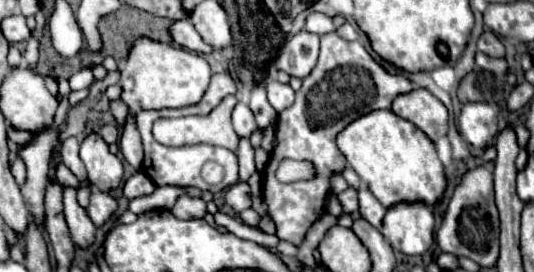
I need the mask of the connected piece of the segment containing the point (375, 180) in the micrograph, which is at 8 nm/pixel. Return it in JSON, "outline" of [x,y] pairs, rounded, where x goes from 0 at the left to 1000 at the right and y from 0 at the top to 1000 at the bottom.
{"outline":[[[706,401],[657,445],[631,496],[631,540],[717,761],[751,739],[796,739],[811,754],[830,724],[833,636],[811,518],[770,445],[743,430],[732,401]]]}

